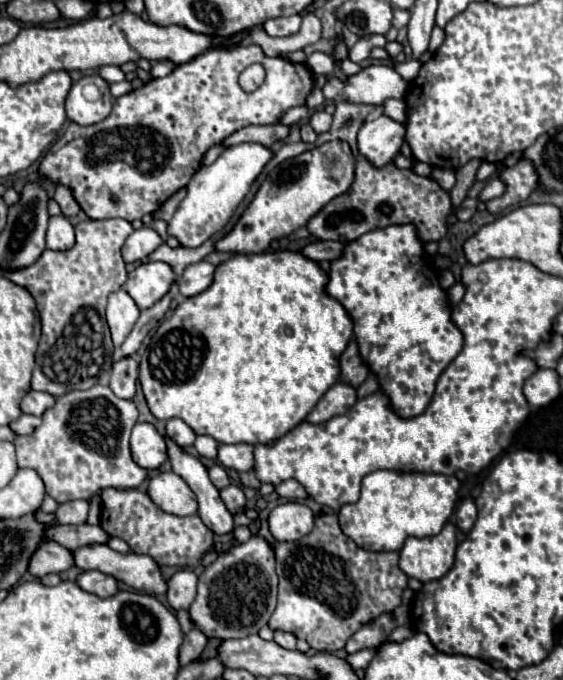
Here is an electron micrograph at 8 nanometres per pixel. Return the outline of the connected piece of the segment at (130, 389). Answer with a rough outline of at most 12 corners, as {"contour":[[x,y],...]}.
{"contour":[[124,356],[112,364],[110,388],[118,398],[136,394],[138,362]]}

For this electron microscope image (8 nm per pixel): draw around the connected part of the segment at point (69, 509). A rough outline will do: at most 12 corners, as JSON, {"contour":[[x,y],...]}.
{"contour":[[88,500],[60,504],[56,524],[84,524]]}

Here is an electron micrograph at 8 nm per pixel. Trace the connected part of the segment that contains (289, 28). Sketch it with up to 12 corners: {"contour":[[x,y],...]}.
{"contour":[[300,14],[264,20],[262,28],[272,38],[294,36]]}

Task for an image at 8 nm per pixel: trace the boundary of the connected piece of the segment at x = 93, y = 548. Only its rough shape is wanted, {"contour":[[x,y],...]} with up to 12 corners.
{"contour":[[108,544],[72,550],[80,570],[100,570],[154,596],[166,592],[150,556]]}

